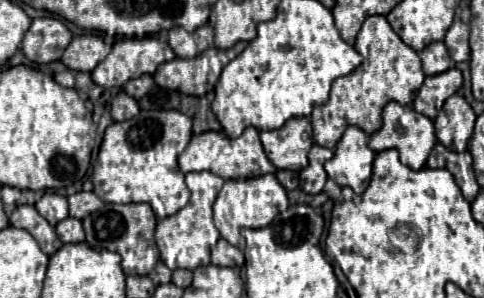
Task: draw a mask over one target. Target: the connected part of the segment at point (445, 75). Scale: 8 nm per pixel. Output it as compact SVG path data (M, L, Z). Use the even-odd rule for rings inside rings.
M449 68L441 74L427 76L421 90L417 92L417 96L413 100L413 108L417 112L425 114L427 118L435 118L437 112L441 110L443 102L461 88L461 82L463 82L463 78L457 68Z

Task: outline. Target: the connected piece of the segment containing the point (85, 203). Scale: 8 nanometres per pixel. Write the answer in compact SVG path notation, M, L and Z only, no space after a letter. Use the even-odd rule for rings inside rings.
M77 192L69 196L69 216L73 218L85 218L87 214L93 214L103 206L103 200L97 198L93 192Z

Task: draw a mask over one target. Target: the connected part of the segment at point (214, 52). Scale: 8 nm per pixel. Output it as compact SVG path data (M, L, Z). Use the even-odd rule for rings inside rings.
M237 42L227 50L207 48L195 58L173 58L171 62L163 62L159 70L153 74L155 82L169 90L179 90L191 96L203 96L215 88L215 80L219 80L221 70L231 60L243 52L247 42Z

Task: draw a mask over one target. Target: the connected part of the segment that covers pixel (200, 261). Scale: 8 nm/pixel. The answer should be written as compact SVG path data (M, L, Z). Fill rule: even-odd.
M189 172L187 176L187 186L191 190L191 200L185 208L181 208L177 214L167 216L157 222L155 230L155 242L161 254L161 260L171 268L187 268L195 270L199 266L209 264L209 254L211 248L219 240L219 230L213 224L213 202L223 186L223 178L219 178L213 172Z

